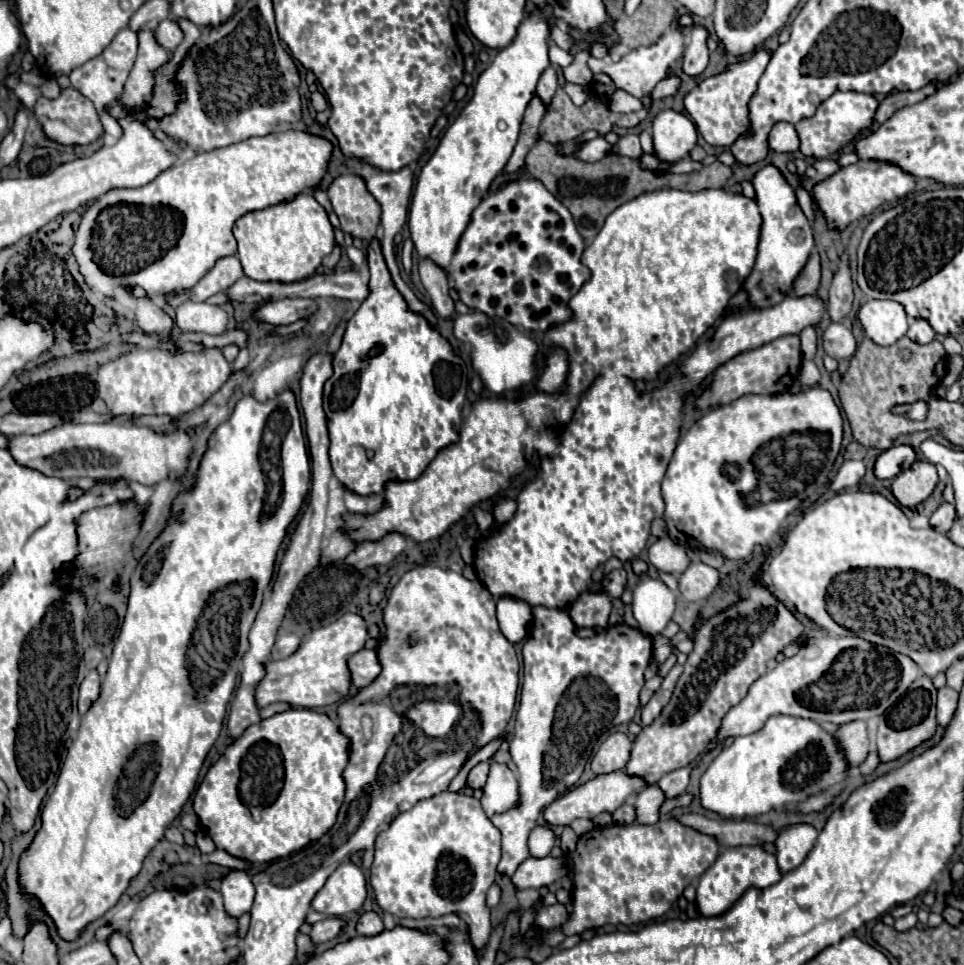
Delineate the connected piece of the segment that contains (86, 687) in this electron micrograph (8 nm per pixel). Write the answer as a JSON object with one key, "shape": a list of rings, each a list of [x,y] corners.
{"shape":[[[90,671],[86,675],[86,679],[80,685],[80,697],[78,697],[78,711],[80,715],[84,715],[88,711],[88,707],[92,707],[92,703],[100,697],[100,675],[98,671]]]}

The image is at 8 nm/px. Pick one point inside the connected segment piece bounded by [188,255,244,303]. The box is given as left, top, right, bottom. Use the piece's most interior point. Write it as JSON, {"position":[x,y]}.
{"position":[227,271]}

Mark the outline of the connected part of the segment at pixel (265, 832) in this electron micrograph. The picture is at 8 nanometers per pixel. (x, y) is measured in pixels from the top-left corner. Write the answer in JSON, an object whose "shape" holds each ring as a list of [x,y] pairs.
{"shape":[[[288,709],[284,713],[276,713],[270,719],[264,719],[260,723],[248,727],[244,731],[244,735],[240,735],[232,745],[228,745],[224,755],[208,769],[206,777],[202,779],[202,783],[198,785],[196,795],[194,795],[194,813],[198,815],[202,829],[210,835],[210,839],[216,843],[216,847],[228,851],[234,857],[240,857],[240,859],[246,859],[246,861],[252,861],[252,863],[270,863],[274,859],[288,857],[290,853],[300,851],[300,849],[308,847],[310,843],[314,843],[316,839],[320,839],[322,835],[326,835],[332,829],[332,825],[336,823],[338,809],[340,809],[340,805],[344,801],[342,771],[344,771],[346,763],[348,763],[348,747],[350,747],[350,743],[338,731],[336,723],[332,719],[328,719],[326,715],[322,715],[322,713],[316,713],[316,711],[310,711],[310,709]]]}

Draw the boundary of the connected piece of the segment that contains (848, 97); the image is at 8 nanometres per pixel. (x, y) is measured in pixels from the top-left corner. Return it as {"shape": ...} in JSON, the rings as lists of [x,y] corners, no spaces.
{"shape":[[[836,91],[818,107],[818,111],[812,117],[796,123],[796,131],[802,141],[802,155],[812,159],[824,159],[838,153],[842,147],[852,145],[862,135],[862,131],[872,127],[872,115],[876,113],[876,107],[878,99],[874,95],[856,91]]]}

